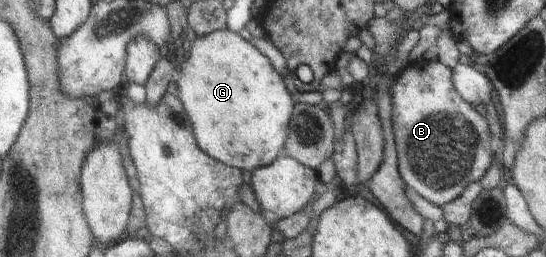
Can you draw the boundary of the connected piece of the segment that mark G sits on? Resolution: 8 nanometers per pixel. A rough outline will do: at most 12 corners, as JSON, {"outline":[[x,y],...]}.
{"outline":[[227,28],[186,44],[197,143],[256,170],[285,156],[297,99]]}

